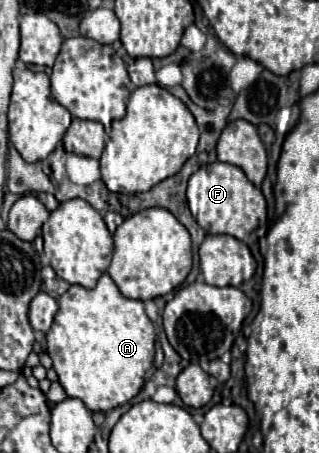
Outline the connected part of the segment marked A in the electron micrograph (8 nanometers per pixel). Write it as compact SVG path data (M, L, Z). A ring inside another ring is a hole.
M103 273L93 289L71 285L59 299L59 311L47 331L47 353L53 359L53 369L59 375L59 383L69 397L79 397L89 411L111 411L129 399L133 399L143 383L155 357L155 327L145 313L143 301L123 297L115 281Z

